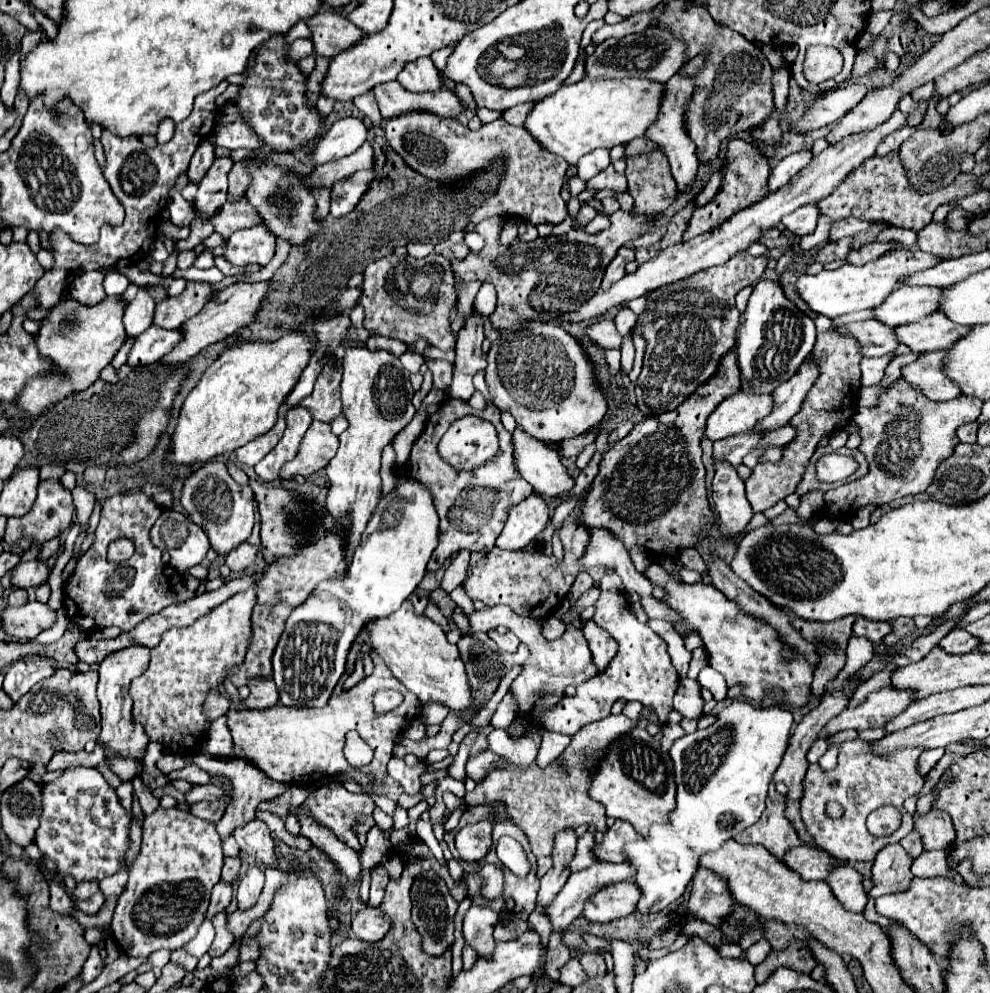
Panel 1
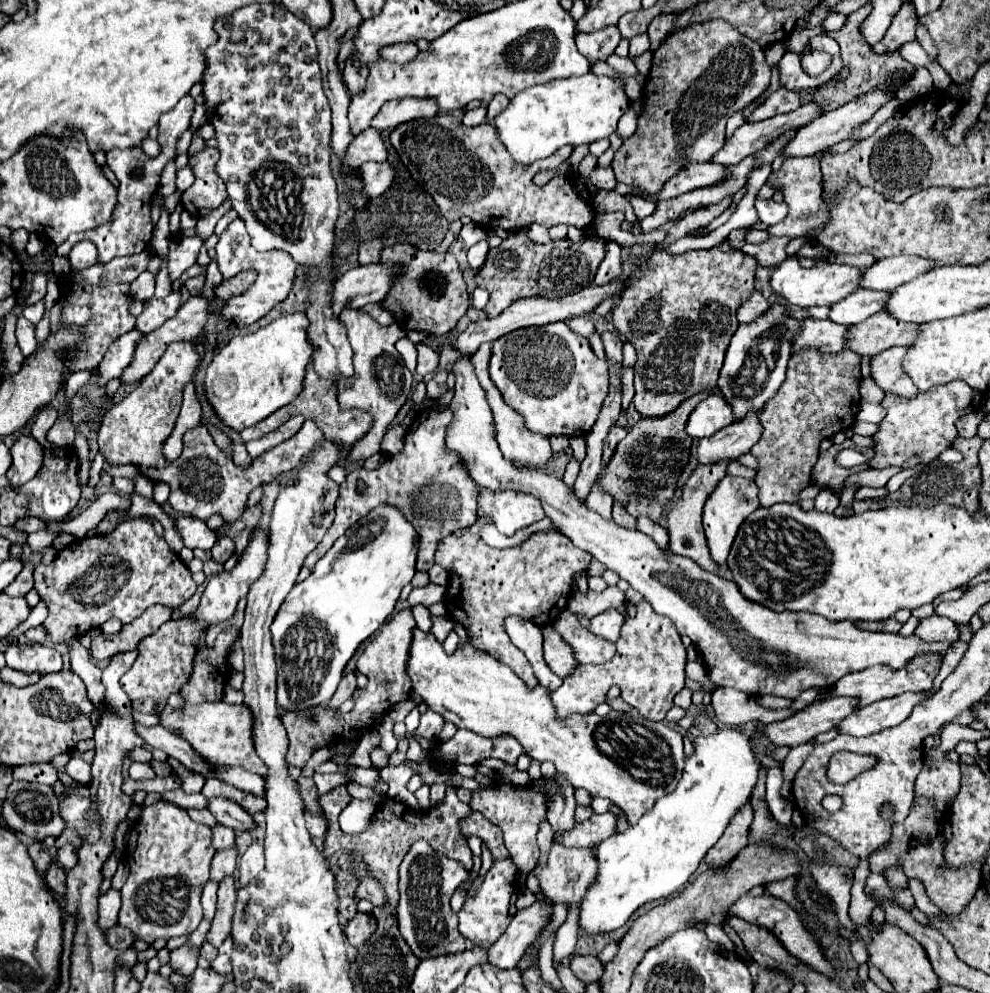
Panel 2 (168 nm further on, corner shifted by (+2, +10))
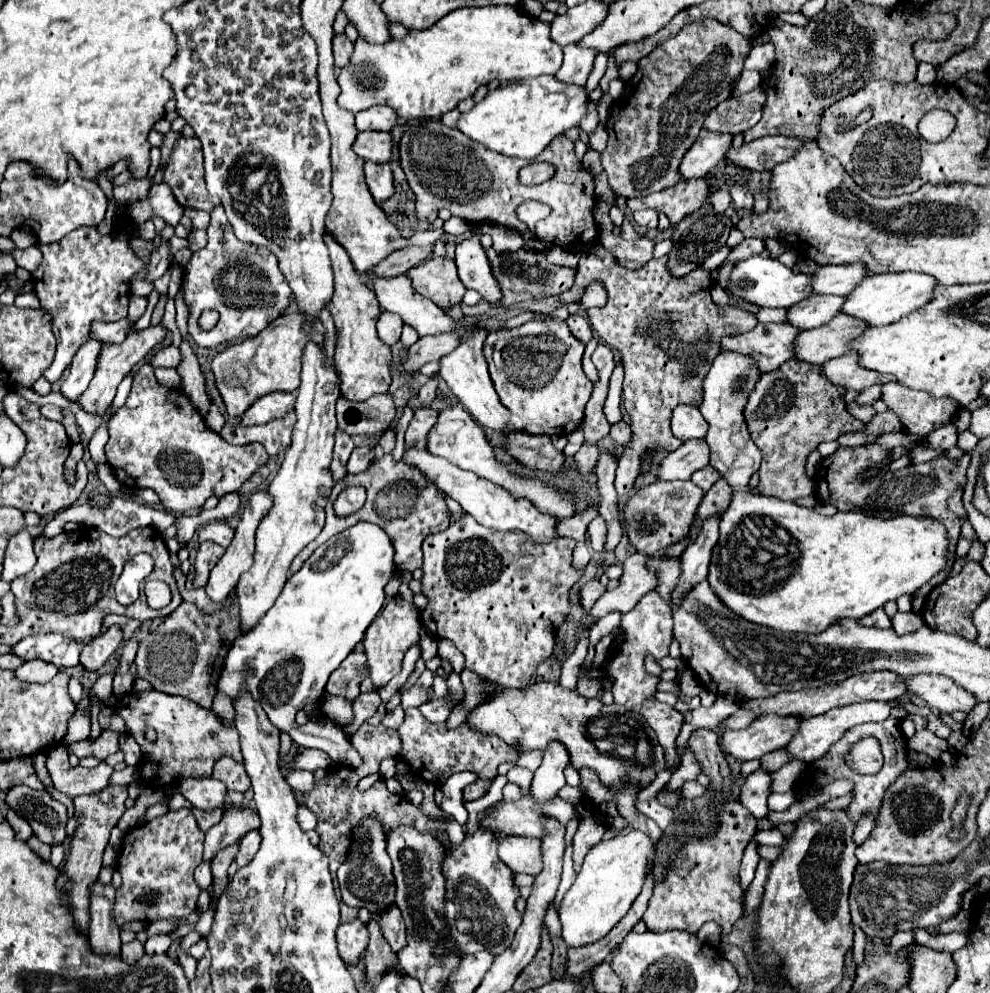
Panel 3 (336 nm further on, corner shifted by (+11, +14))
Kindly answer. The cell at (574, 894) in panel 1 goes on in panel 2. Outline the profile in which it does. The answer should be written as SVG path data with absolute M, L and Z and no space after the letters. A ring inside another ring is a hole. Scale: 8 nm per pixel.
M535 902L533 906L519 910L505 934L489 948L487 952L487 962L493 964L495 968L515 968L517 960L523 956L525 948L537 938L539 930L547 924L551 908Z

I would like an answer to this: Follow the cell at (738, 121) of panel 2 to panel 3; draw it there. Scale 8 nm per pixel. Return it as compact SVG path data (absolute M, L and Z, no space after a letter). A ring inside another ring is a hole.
M744 70L742 76L740 76L740 80L736 82L736 94L734 94L734 96L742 96L744 92L750 92L750 90L758 88L758 86L760 86L760 80L762 80L762 78L760 78L758 72Z

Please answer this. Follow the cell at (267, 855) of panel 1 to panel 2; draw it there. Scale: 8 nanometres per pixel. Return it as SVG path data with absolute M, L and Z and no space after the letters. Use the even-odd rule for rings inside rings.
M211 798L207 810L215 816L215 820L223 826L233 828L235 832L251 830L255 826L251 814L247 814L237 802L225 800L225 798Z

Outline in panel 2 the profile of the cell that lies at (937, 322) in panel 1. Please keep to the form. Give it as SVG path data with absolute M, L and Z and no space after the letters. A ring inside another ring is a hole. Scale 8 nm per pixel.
M877 312L849 328L845 348L859 356L875 356L893 346L909 346L909 340L913 340L913 328L917 326L901 324L899 320L885 316L885 312Z

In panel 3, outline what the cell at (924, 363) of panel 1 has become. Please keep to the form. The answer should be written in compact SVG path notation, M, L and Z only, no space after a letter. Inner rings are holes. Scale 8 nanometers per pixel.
M846 354L846 356L840 356L836 360L828 360L824 366L822 366L824 374L828 380L832 380L834 384L840 384L844 388L854 388L854 390L864 390L868 386L874 386L874 384L882 384L880 380L880 374L878 372L872 372L868 368L860 368L860 360L856 362L856 354Z

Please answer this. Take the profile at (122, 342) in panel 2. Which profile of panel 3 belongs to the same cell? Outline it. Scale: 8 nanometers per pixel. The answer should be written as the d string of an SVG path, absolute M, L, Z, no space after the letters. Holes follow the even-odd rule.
M88 340L74 356L68 376L62 384L62 394L70 400L76 400L76 396L80 396L80 392L84 392L84 388L88 388L94 372L96 372L96 356L100 354L100 340Z

